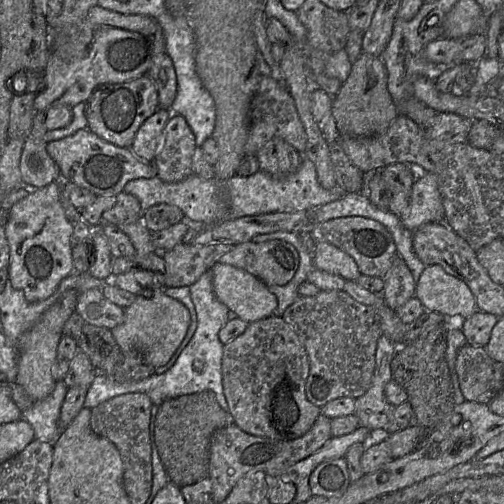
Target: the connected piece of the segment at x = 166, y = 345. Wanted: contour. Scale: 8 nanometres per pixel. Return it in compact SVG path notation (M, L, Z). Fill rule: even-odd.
M154 281L152 288L136 295L134 302L124 308L124 320L112 329L112 334L122 351L137 350L148 365L158 368L169 362L178 349L186 335L190 319L188 308L167 296Z

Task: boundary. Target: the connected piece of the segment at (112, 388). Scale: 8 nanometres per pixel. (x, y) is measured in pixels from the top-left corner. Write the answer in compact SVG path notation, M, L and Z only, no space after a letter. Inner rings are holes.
M210 270L205 272L189 289L197 314L197 328L191 340L177 358L175 364L162 374L153 374L145 380L128 383L116 382L108 378L107 375L96 372L89 386L83 407L93 409L104 401L126 393L139 392L147 394L152 404L160 405L168 398L204 390L212 390L221 408L229 412L222 382L222 355L224 344L219 339L220 329L228 322L229 309L218 300L214 293Z

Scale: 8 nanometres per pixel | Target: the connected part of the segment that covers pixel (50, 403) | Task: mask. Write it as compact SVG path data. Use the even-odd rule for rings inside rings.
M63 379L57 381L52 393L21 411L21 419L32 426L35 439L53 445L60 436L59 415L68 389Z

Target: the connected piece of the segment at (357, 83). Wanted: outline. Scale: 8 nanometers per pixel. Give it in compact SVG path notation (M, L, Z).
M361 53L351 73L333 97L332 115L340 133L349 137L366 137L383 133L400 114L388 91L388 73L381 56Z

